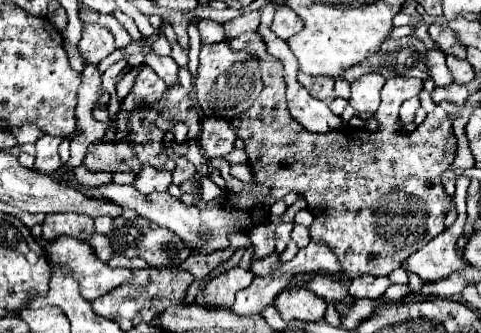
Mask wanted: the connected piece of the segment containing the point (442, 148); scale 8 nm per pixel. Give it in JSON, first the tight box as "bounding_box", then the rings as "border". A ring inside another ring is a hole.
{"bounding_box":[195,32,456,280],"border":[[[245,32],[231,38],[229,46],[233,50],[253,52],[261,60],[263,92],[249,110],[235,116],[231,122],[245,142],[253,182],[271,186],[273,192],[269,200],[231,192],[213,202],[203,202],[201,194],[195,194],[195,202],[203,210],[203,222],[213,234],[209,250],[205,250],[205,246],[195,250],[213,252],[229,246],[227,210],[239,212],[257,204],[269,208],[289,192],[301,194],[307,200],[309,210],[315,216],[315,222],[309,228],[311,238],[327,242],[343,266],[341,274],[349,280],[361,274],[387,276],[401,268],[413,252],[421,250],[421,246],[445,230],[443,218],[455,202],[453,196],[443,190],[441,174],[452,166],[456,154],[453,124],[440,105],[413,132],[403,132],[399,120],[399,106],[423,88],[423,80],[399,76],[387,78],[381,90],[381,106],[375,112],[379,122],[377,134],[351,126],[315,134],[291,118],[285,102],[287,84],[283,78],[283,64],[267,52],[263,36],[259,32]],[[401,228],[407,228],[407,232],[401,234]]]}

